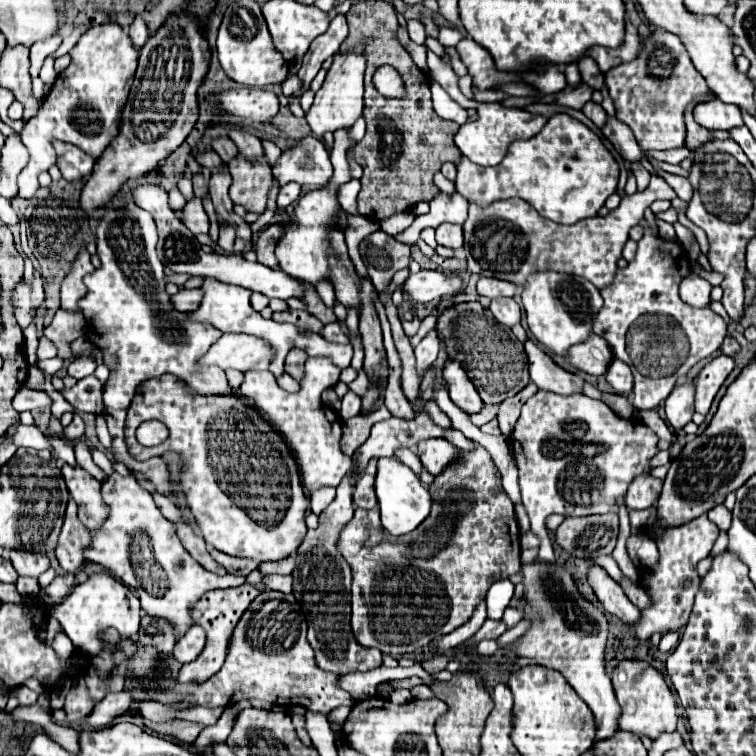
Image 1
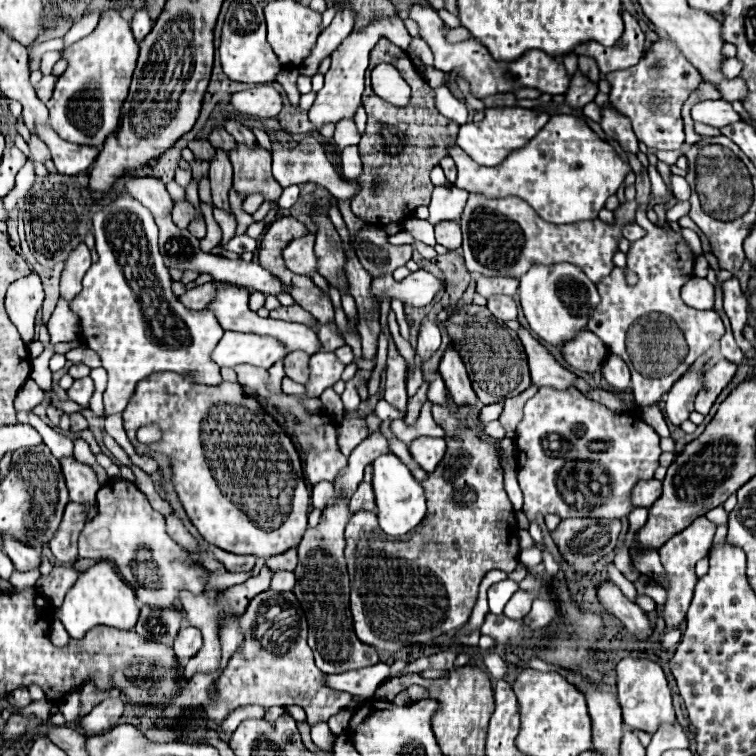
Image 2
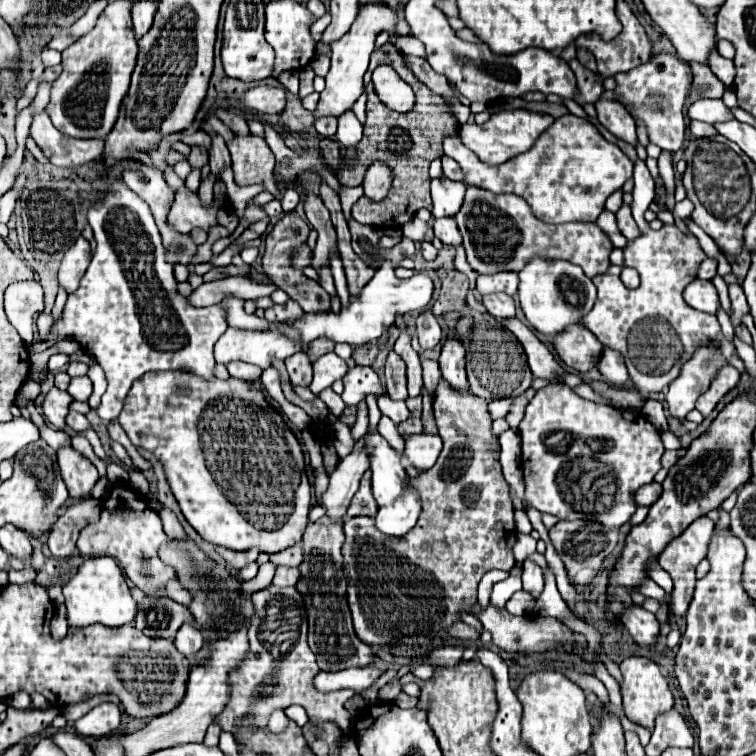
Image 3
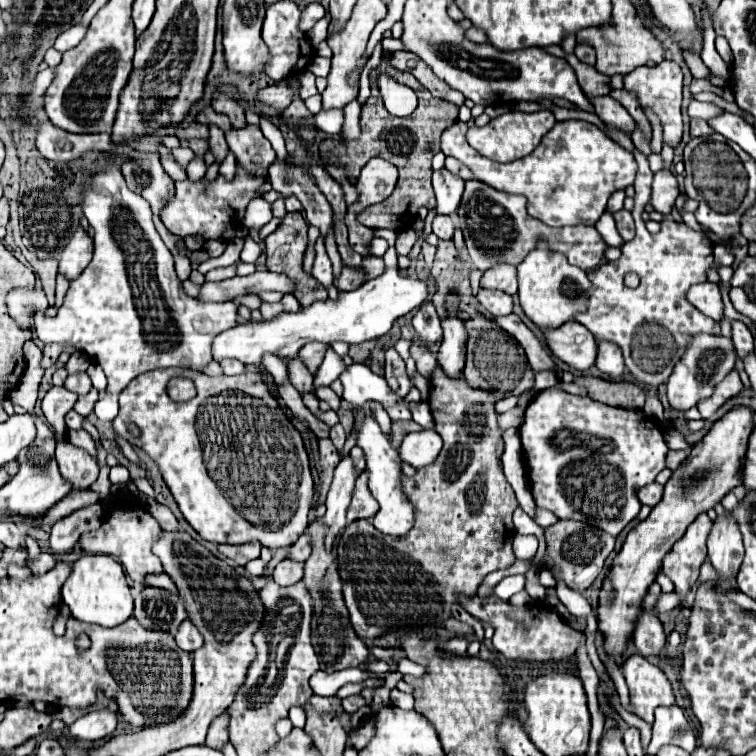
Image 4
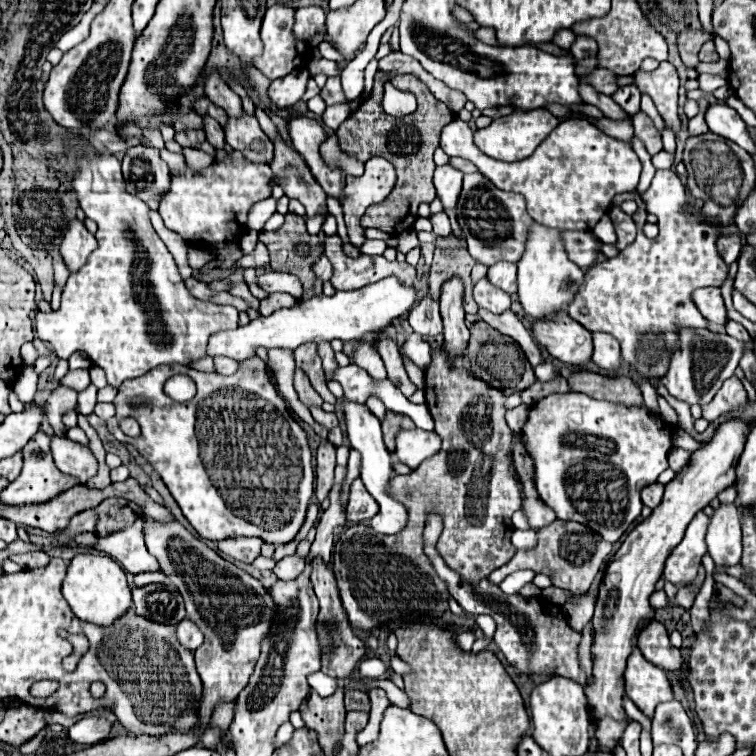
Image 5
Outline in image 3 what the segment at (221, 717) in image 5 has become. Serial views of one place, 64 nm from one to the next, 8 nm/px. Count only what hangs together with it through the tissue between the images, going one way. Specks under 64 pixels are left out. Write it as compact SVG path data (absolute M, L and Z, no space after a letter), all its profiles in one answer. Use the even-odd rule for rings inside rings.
M218 722L210 724L210 728L208 728L208 732L206 732L206 738L204 738L204 744L206 744L206 746L218 746L220 734L222 734L220 724L218 724Z

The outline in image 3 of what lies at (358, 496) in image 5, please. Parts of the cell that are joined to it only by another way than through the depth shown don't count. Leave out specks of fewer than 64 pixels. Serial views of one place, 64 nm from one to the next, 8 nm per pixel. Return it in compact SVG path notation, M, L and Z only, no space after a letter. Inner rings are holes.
M370 470L362 476L360 480L360 488L352 498L352 504L348 508L348 518L354 516L374 516L378 510L376 500L372 498L372 490L370 490Z

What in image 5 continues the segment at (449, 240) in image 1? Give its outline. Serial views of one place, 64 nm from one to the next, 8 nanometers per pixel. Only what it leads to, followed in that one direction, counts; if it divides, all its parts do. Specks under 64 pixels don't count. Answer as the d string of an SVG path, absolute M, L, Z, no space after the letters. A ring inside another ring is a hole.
M438 212L438 214L432 214L430 216L430 222L434 226L434 234L436 236L448 236L452 230L450 230L450 220L444 212Z

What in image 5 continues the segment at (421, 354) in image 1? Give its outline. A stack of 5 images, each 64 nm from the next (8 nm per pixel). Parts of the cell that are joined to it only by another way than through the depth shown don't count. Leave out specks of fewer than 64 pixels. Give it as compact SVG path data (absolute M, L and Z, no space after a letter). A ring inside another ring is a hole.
M430 296L422 298L420 302L416 302L416 306L412 306L408 322L414 328L414 332L420 336L442 334L442 318L438 312L438 302L432 300Z

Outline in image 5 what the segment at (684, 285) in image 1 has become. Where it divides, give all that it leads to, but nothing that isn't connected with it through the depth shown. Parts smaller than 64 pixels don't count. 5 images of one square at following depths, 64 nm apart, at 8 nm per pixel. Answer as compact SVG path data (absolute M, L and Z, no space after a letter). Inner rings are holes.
M700 288L692 294L692 300L700 314L710 322L724 326L726 324L726 308L720 294L720 288Z

